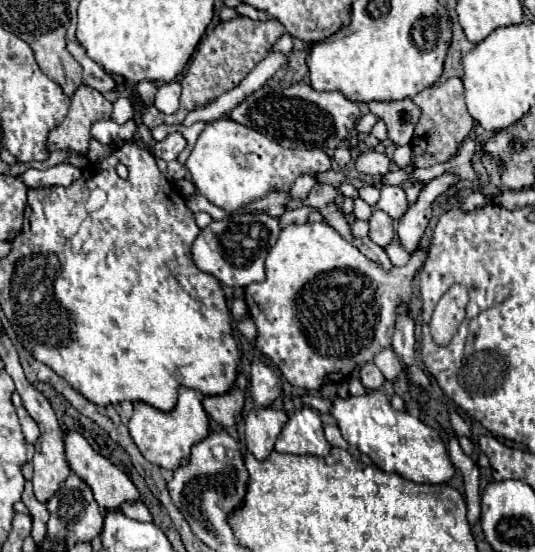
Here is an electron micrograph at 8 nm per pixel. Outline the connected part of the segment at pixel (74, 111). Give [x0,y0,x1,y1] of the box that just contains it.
[48,86,112,154]

